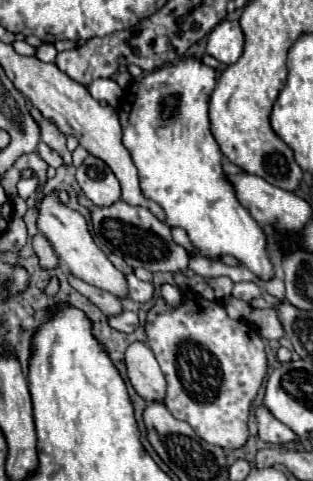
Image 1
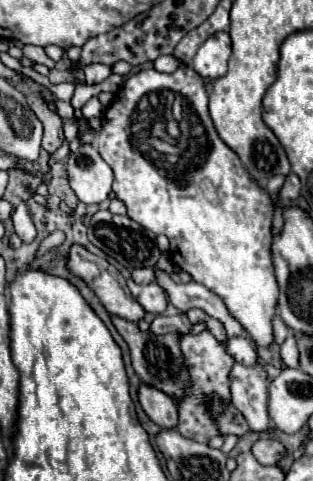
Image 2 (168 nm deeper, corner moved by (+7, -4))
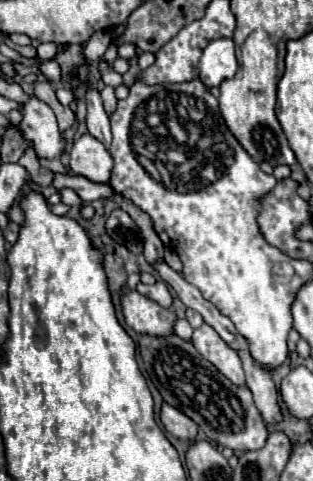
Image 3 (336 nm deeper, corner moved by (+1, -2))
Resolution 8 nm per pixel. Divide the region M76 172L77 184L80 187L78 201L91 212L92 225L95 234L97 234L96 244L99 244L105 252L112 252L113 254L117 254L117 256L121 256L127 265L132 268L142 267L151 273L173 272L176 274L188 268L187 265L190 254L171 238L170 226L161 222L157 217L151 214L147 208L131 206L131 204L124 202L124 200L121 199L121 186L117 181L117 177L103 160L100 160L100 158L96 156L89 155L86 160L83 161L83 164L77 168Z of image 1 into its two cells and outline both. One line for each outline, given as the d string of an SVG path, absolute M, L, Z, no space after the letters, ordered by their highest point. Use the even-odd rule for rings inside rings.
M87 156L76 171L80 193L100 209L115 205L121 199L121 186L109 166L96 156Z
M80 193L79 202L91 213L92 225L97 234L97 243L105 252L112 252L121 256L123 260L132 268L142 267L155 272L181 273L187 269L190 254L171 238L170 226L161 222L147 208L141 206L131 206L123 199L115 205L100 209L92 205L83 193Z

